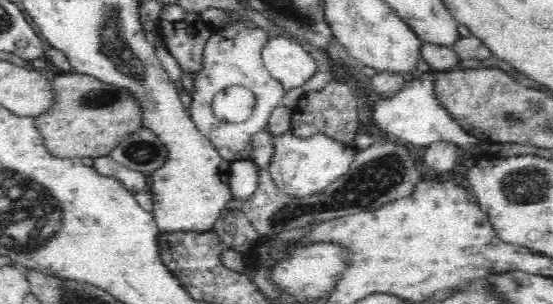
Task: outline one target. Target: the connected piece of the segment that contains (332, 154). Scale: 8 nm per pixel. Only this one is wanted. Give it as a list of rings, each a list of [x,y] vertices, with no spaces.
[[[290,130],[279,136],[272,136],[272,157],[268,171],[274,183],[284,193],[301,198],[321,192],[345,175],[355,155],[356,150],[352,145],[339,142],[325,133],[317,132],[313,136],[299,137]]]

